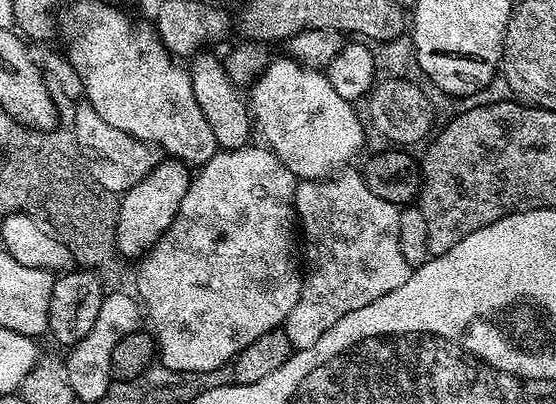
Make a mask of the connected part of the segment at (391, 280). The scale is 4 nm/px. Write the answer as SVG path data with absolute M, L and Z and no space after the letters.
M350 170L324 179L303 179L294 189L300 243L306 246L300 301L284 324L295 351L316 345L340 317L348 317L348 313L392 293L392 289L400 289L412 270L400 253L399 204L376 197L361 174Z

